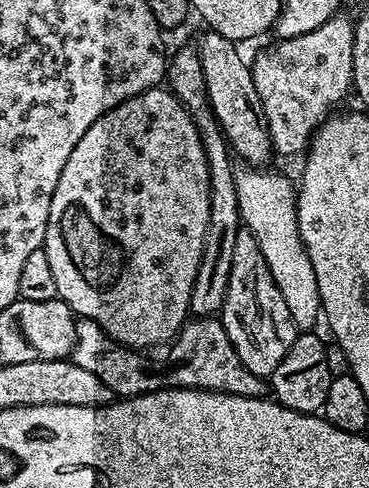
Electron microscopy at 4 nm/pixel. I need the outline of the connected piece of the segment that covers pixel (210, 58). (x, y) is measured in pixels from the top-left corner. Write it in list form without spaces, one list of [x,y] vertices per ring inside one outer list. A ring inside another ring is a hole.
[[[204,32],[204,37],[197,42],[201,71],[205,75],[207,88],[207,104],[210,105],[216,121],[219,122],[230,144],[244,153],[248,162],[263,167],[273,157],[271,135],[265,107],[261,107],[261,95],[257,95],[257,87],[253,87],[253,75],[248,58],[239,54],[240,46],[236,42],[225,39],[220,33]]]

